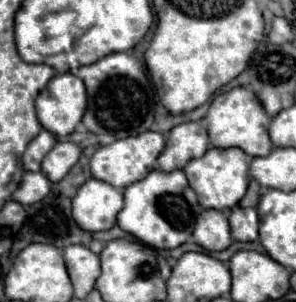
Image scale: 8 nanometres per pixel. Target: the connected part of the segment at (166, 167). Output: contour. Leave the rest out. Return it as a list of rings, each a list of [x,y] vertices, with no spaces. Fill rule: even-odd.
[[[186,122],[170,130],[166,148],[158,156],[162,172],[182,170],[190,160],[204,156],[208,150],[208,132],[202,122]]]

